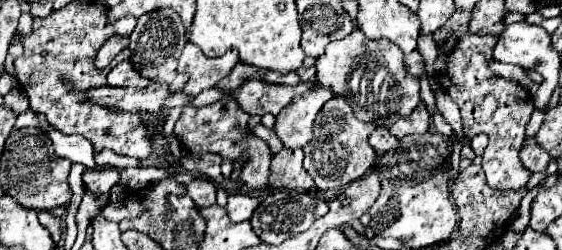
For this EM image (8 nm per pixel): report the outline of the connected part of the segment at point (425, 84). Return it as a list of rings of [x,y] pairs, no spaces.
[[[423,74],[420,78],[420,96],[421,100],[425,103],[431,116],[433,116],[436,109],[436,99],[434,92],[431,90],[428,76]]]

